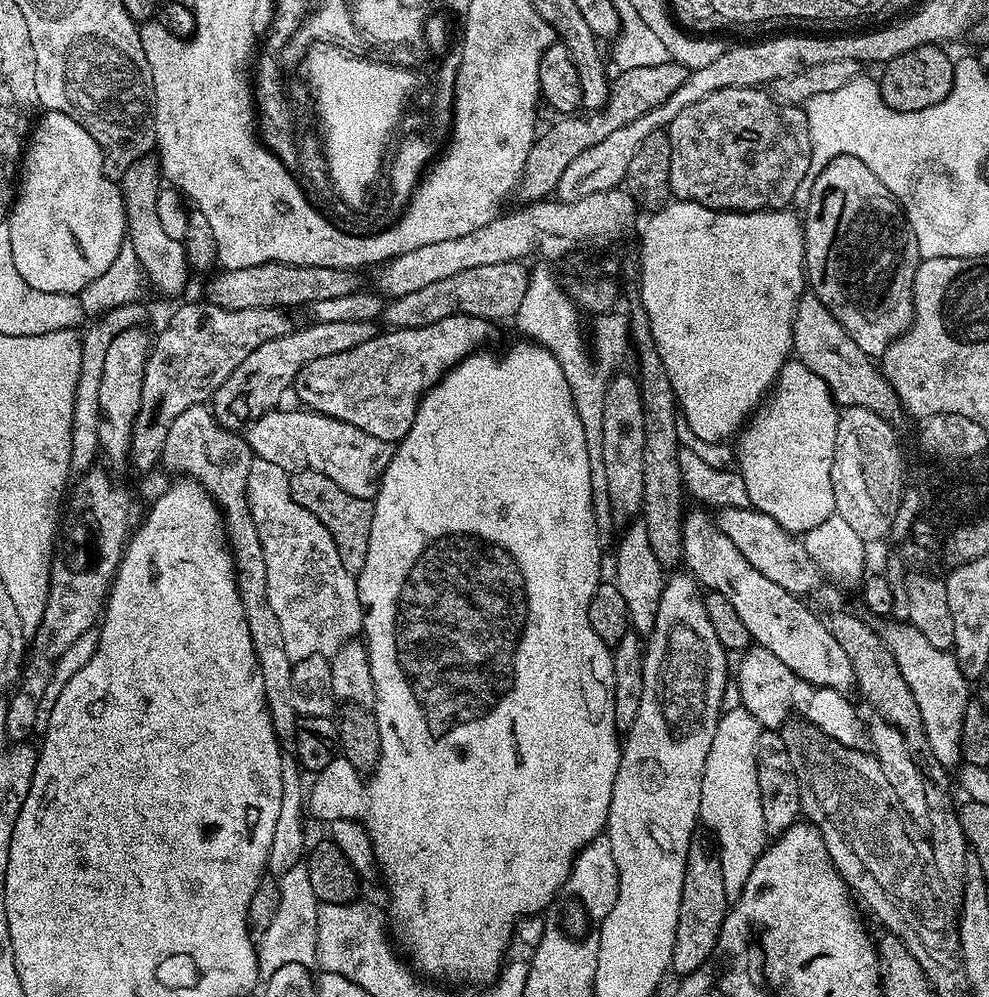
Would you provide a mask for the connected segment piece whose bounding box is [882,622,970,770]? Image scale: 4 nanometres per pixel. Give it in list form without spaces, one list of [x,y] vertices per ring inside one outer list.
[[[912,623],[888,624],[882,628],[882,635],[894,662],[898,662],[898,670],[902,670],[902,678],[906,678],[906,686],[914,693],[914,702],[918,702],[918,714],[922,714],[922,726],[926,726],[934,755],[944,768],[955,769],[962,760],[962,714],[966,714],[970,699],[970,681],[958,670],[951,651],[934,646]]]

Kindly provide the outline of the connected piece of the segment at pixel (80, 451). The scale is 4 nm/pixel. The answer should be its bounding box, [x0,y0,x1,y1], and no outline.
[72,302,141,470]

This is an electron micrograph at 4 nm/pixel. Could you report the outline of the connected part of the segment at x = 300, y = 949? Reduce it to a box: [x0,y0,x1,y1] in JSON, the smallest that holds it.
[256,862,317,978]

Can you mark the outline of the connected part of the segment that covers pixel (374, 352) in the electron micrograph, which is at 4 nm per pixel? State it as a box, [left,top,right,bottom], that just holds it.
[294,316,493,445]

